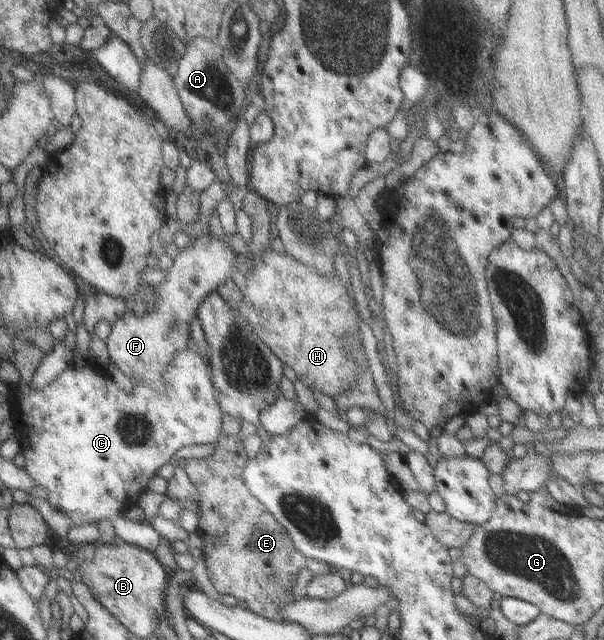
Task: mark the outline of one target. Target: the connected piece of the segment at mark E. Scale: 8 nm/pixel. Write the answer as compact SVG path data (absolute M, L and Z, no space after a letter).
M218 434L210 450L212 454L206 457L174 460L198 492L201 515L197 517L195 532L205 545L201 556L208 580L218 595L232 596L257 616L284 622L278 610L302 597L291 586L291 581L298 570L305 568L305 558L293 547L284 528L248 492L241 474L249 459L242 450L239 436Z

